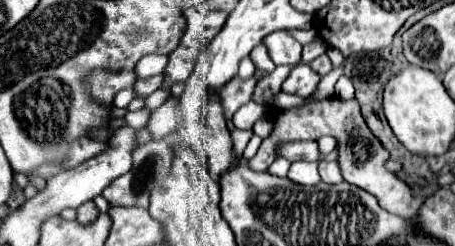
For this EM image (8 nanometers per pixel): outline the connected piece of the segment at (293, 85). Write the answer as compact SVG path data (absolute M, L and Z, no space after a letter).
M299 65L297 69L291 71L291 75L287 77L287 81L283 83L283 91L307 97L307 95L315 93L319 81L321 81L319 73L315 73L309 65Z

